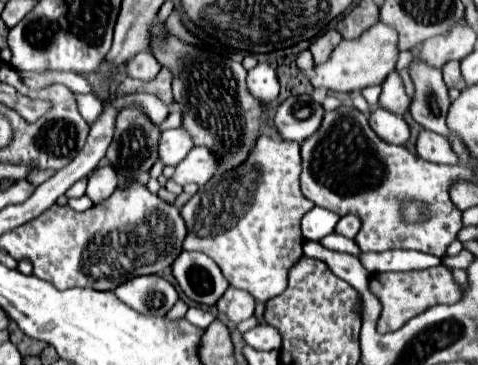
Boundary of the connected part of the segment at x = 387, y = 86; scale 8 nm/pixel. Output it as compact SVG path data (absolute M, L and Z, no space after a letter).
M392 70L382 84L380 106L398 114L398 116L402 116L410 106L410 98L408 98L408 94L404 90L404 84L402 84L402 78L396 70Z

